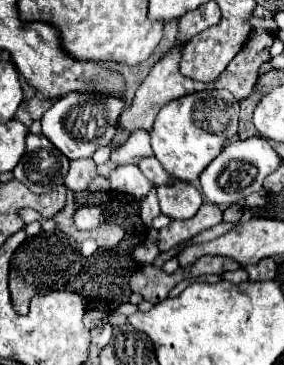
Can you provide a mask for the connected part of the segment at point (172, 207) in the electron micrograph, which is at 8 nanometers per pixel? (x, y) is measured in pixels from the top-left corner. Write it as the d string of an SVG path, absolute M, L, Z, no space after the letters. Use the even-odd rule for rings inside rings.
M173 179L173 181L175 181L173 185L157 187L161 213L171 219L189 219L199 211L203 203L201 193L193 185L177 183L181 179Z

